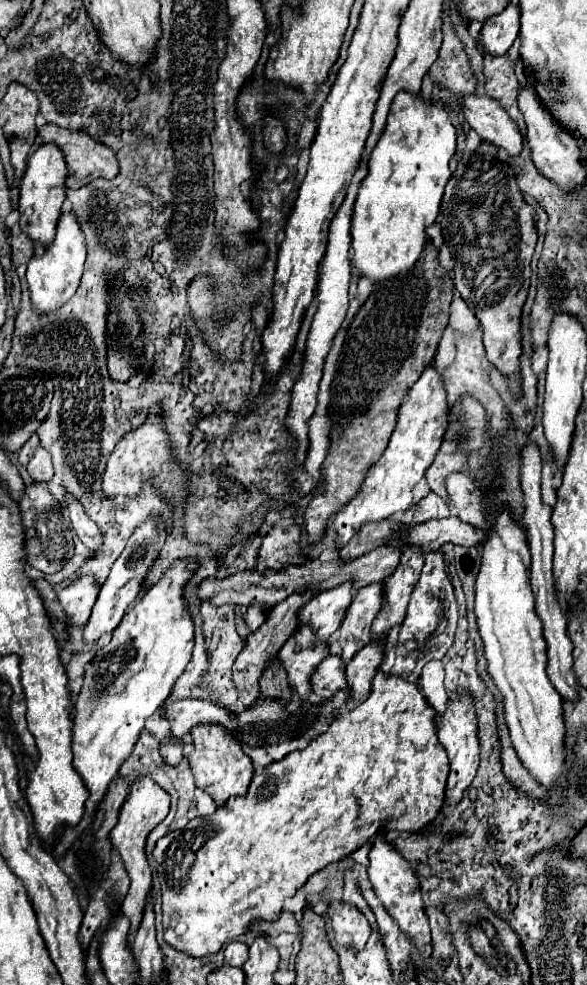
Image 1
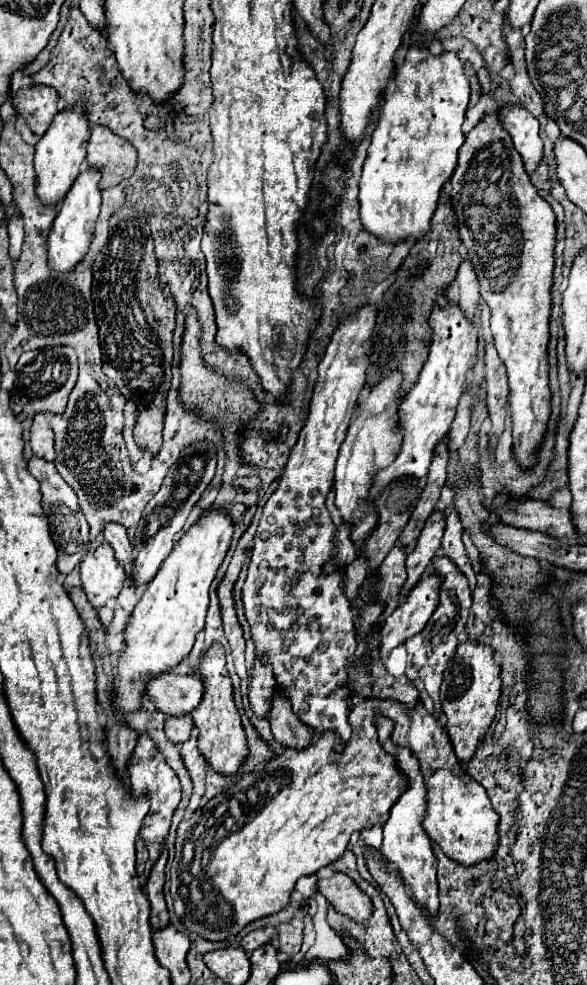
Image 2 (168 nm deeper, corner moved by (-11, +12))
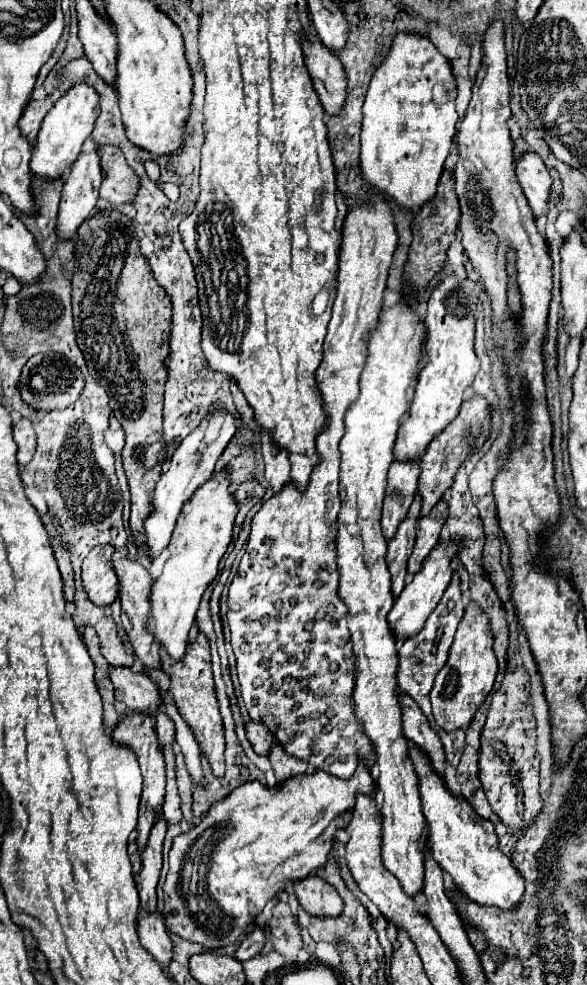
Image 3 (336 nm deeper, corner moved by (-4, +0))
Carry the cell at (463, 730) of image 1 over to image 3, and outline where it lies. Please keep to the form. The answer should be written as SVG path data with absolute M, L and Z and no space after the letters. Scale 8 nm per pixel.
M471 602L455 634L455 642L449 650L449 660L437 674L431 690L433 718L437 726L441 726L441 730L445 732L455 732L469 726L471 718L475 718L477 710L491 694L495 676L497 676L497 658L493 652L493 636L487 624L487 616L477 604Z

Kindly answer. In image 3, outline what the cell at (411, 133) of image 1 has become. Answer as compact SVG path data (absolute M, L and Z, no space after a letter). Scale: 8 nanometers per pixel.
M397 34L395 40L393 40L393 46L391 46L391 52L387 56L387 60L379 66L379 70L375 72L375 76L371 78L371 84L369 84L369 92L365 96L365 104L363 104L363 132L361 132L361 176L363 176L363 182L365 186L369 188L375 188L379 190L381 194L389 196L399 208L403 210L419 210L419 206L423 206L423 202L427 202L433 194L435 194L435 188L437 188L437 182L439 182L439 176L443 172L443 166L445 166L445 160L451 152L451 146L453 146L453 136L457 134L457 120L459 120L459 114L455 110L455 98L457 98L457 82L451 74L451 64L449 60L435 48L435 44L425 38L425 36L417 36L417 34Z

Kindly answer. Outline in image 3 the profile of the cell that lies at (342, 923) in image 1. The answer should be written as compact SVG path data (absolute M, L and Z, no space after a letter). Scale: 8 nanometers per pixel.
M307 876L295 882L295 894L301 906L313 916L339 916L343 912L343 900L337 890L323 882L319 876Z

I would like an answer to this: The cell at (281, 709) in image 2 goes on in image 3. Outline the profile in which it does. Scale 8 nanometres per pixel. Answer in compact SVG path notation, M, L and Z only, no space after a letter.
M275 742L275 746L271 746L271 766L275 770L275 776L277 776L277 782L283 782L285 778L291 778L291 776L299 776L299 774L305 774L309 764L303 762L301 758L291 758L291 754L287 754L287 750L283 750L279 746L279 742Z

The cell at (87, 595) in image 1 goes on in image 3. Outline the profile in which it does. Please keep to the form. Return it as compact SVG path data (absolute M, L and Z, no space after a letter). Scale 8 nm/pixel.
M99 544L95 546L89 556L83 560L81 566L81 578L83 588L89 596L89 600L95 606L109 606L117 598L117 576L111 568L111 544Z

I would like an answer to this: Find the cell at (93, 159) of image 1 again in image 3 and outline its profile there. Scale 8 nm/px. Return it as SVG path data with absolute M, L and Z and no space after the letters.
M99 146L97 152L101 156L101 170L103 170L103 184L99 198L115 206L129 202L139 188L139 178L125 162L123 152L117 146Z

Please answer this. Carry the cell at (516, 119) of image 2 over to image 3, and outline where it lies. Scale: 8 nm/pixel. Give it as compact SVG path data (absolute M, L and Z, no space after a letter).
M523 152L515 160L515 170L519 184L533 208L535 216L547 214L547 196L551 188L551 176L543 164L543 160L535 152Z

